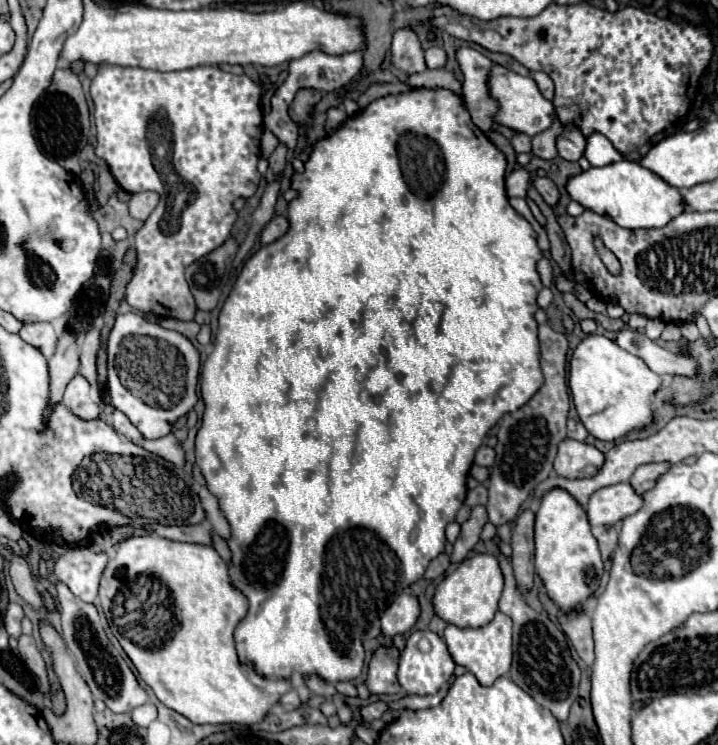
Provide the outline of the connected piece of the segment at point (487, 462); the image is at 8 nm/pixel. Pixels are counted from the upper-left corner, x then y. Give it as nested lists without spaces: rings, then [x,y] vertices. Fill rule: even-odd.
[[[481,446],[475,454],[475,464],[477,466],[491,466],[493,460],[495,460],[495,452],[489,446]]]

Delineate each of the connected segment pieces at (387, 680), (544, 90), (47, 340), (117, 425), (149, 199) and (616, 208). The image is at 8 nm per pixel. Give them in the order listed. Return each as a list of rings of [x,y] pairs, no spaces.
[[[379,648],[371,662],[369,662],[369,676],[367,676],[367,688],[371,694],[399,694],[401,686],[397,682],[397,662],[399,662],[399,650],[393,648]]]
[[[535,72],[535,74],[533,74],[533,80],[537,82],[541,94],[543,94],[547,100],[553,100],[553,82],[551,82],[551,78],[549,78],[545,72]]]
[[[37,322],[37,324],[25,324],[19,332],[19,336],[43,352],[45,358],[51,358],[57,346],[57,334],[49,322]]]
[[[115,410],[113,414],[111,414],[111,426],[119,432],[119,434],[123,434],[125,438],[129,438],[129,440],[133,440],[133,442],[139,442],[143,436],[141,436],[141,432],[129,422],[129,418],[123,414],[123,412],[119,412],[119,410]]]
[[[155,192],[133,194],[129,200],[129,214],[137,220],[147,220],[147,216],[153,212],[157,202],[159,202],[159,196]]]
[[[621,160],[603,168],[589,168],[567,182],[571,200],[577,200],[583,208],[611,218],[615,224],[637,230],[637,228],[663,228],[669,220],[677,218],[685,204],[681,204],[681,192],[661,180],[655,172],[649,172],[637,162]]]

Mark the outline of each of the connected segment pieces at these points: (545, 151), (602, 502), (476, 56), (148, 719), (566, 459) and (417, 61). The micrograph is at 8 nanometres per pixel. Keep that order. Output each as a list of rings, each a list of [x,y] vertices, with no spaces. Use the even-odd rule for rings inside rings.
[[[555,113],[555,122],[551,124],[551,128],[533,136],[533,154],[543,160],[553,160],[557,156],[557,136],[561,136],[561,128],[563,126]]]
[[[629,482],[613,484],[597,490],[587,504],[587,516],[591,526],[613,526],[625,516],[635,514],[641,508],[641,494],[633,492]]]
[[[459,48],[457,60],[463,72],[463,98],[471,120],[483,132],[489,132],[499,112],[497,100],[489,92],[489,72],[493,62],[473,48]]]
[[[143,704],[143,706],[137,706],[133,712],[131,712],[131,718],[137,726],[149,726],[155,718],[157,718],[157,708],[153,704]]]
[[[565,438],[559,444],[555,472],[563,478],[589,478],[601,470],[601,464],[605,464],[605,454],[595,446]]]
[[[409,26],[395,30],[391,52],[393,52],[393,64],[397,68],[405,70],[407,74],[423,72],[427,68],[419,38],[417,38],[415,30]]]

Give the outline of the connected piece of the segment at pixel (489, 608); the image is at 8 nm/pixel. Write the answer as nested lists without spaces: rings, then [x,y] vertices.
[[[475,554],[465,558],[445,580],[437,586],[433,596],[433,608],[439,618],[455,626],[485,626],[493,620],[497,604],[505,586],[505,576],[501,576],[501,564],[493,554]]]

